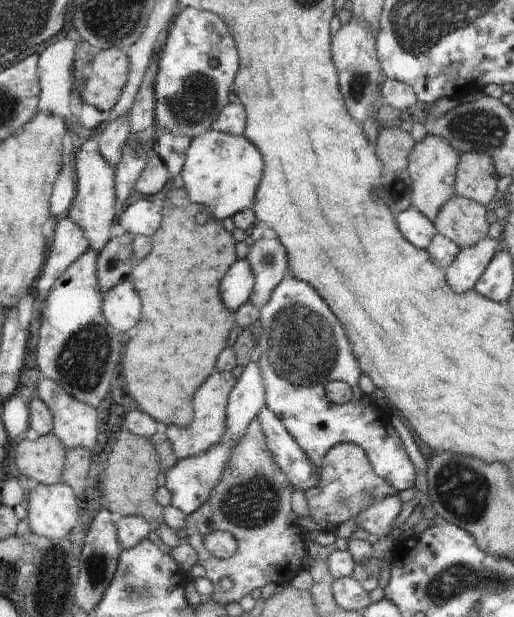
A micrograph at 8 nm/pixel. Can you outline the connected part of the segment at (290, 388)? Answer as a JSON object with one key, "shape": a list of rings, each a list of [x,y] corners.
{"shape":[[[295,276],[282,279],[271,292],[267,303],[260,308],[261,336],[258,345],[261,356],[256,361],[264,379],[266,406],[273,411],[295,439],[304,454],[311,460],[316,473],[322,472],[322,459],[333,446],[354,443],[363,448],[370,459],[374,472],[387,480],[398,492],[415,487],[415,468],[409,459],[398,431],[391,422],[391,410],[383,410],[359,387],[359,365],[353,357],[353,350],[343,325],[327,307],[327,303],[307,287],[305,281]]]}

